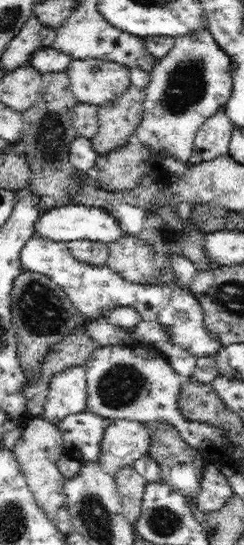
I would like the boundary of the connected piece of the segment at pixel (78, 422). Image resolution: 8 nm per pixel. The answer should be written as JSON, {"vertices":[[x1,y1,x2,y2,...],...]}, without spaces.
{"vertices":[[88,411,64,417,58,425,65,447,64,453,81,463,100,461,101,441,110,422,110,419]]}

